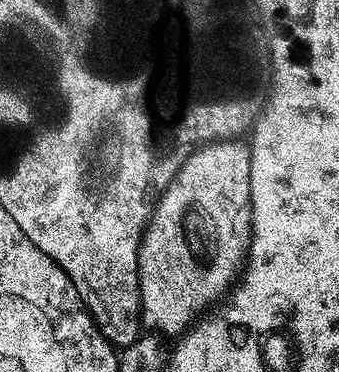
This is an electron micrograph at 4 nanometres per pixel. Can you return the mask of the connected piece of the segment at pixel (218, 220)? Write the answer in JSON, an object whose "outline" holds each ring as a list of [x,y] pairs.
{"outline":[[[244,140],[209,142],[193,150],[190,157],[180,165],[176,178],[160,195],[152,217],[144,227],[138,252],[140,308],[145,327],[157,326],[161,331],[156,330],[161,335],[183,335],[197,321],[198,315],[209,309],[207,306],[215,298],[220,300],[225,297],[226,291],[241,273],[246,262],[248,244],[252,240],[251,155],[249,143]]]}

